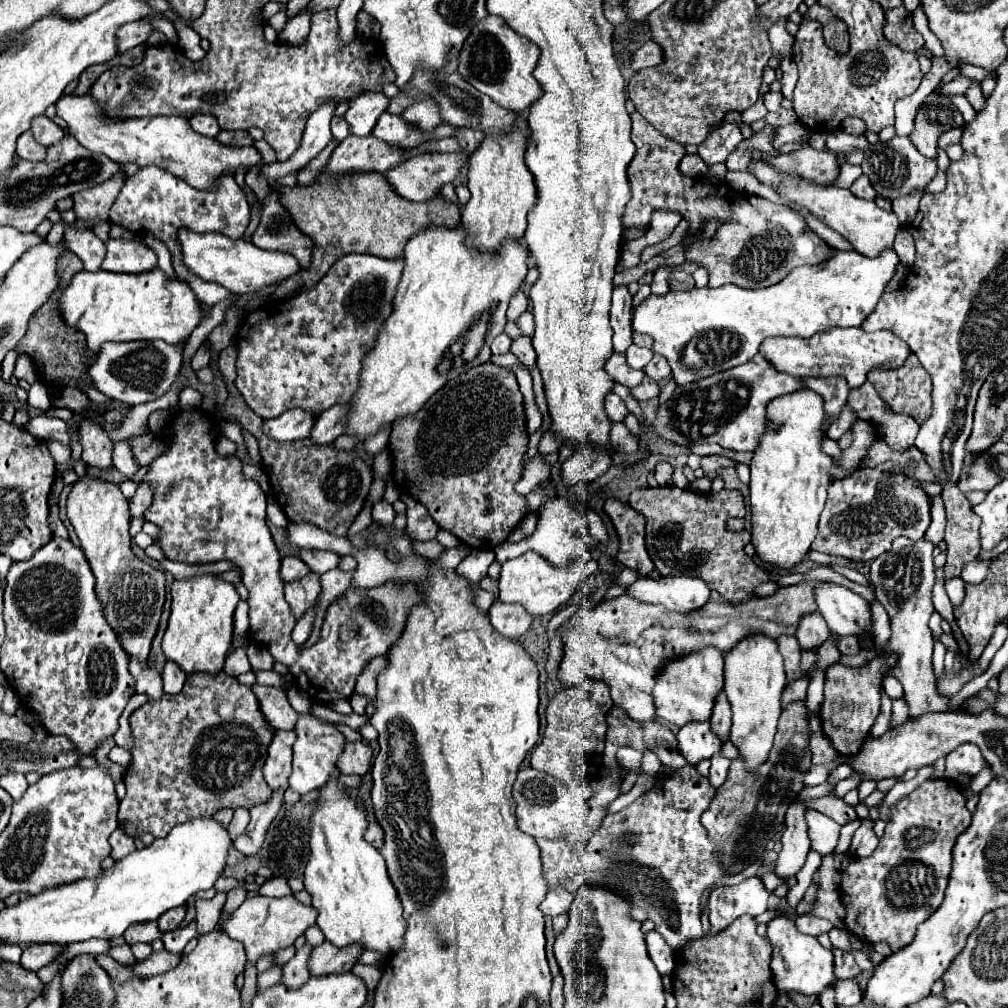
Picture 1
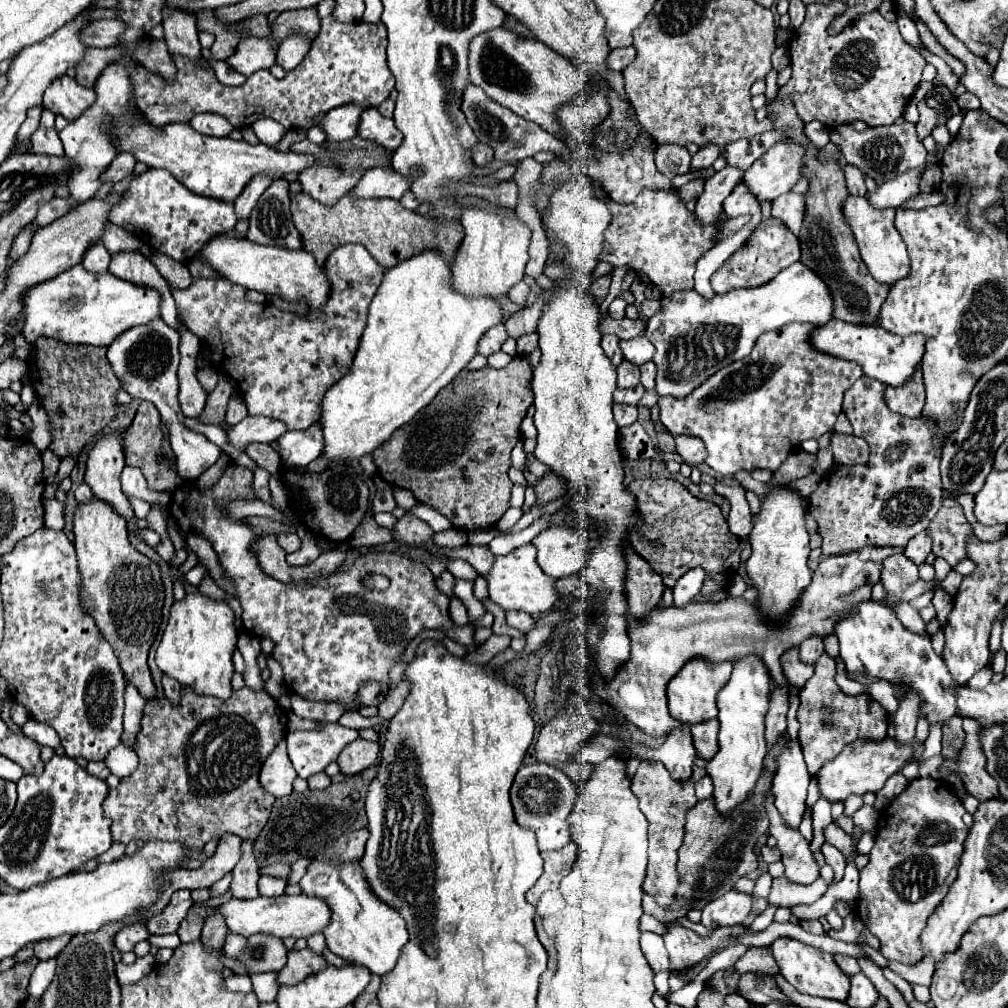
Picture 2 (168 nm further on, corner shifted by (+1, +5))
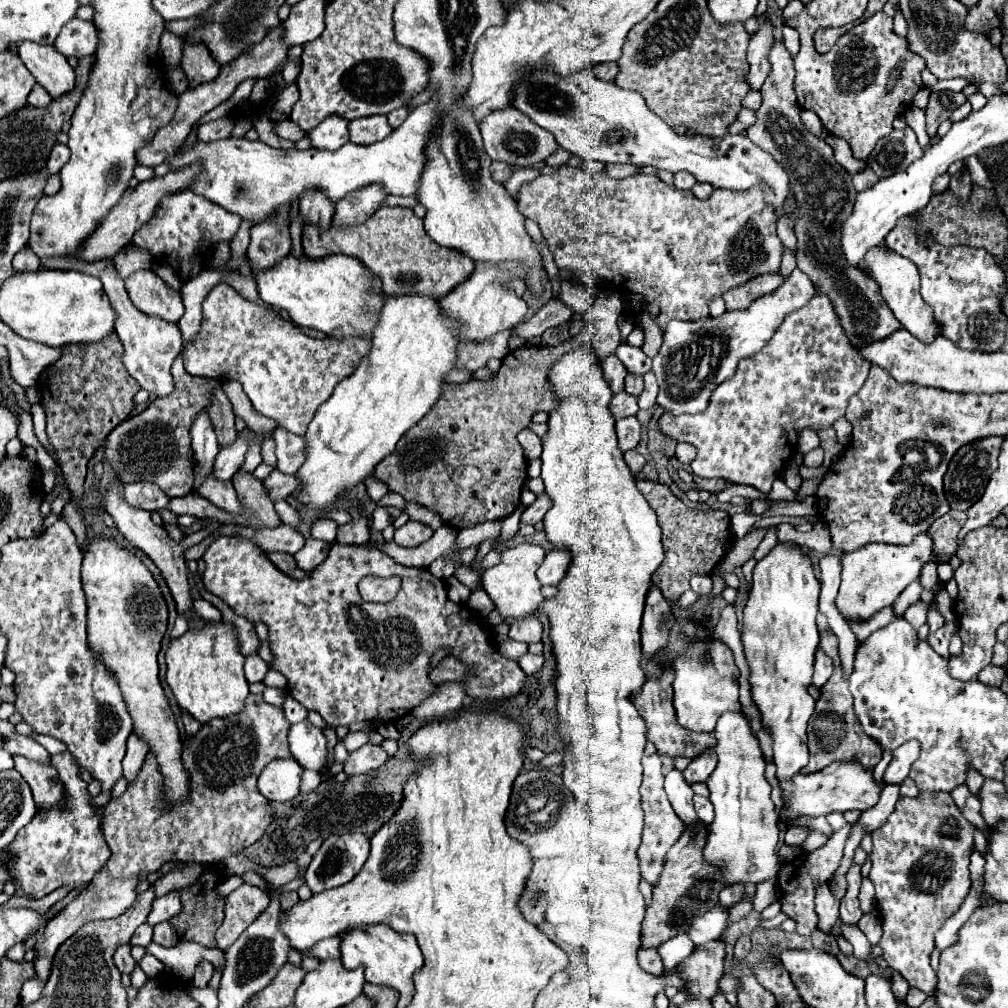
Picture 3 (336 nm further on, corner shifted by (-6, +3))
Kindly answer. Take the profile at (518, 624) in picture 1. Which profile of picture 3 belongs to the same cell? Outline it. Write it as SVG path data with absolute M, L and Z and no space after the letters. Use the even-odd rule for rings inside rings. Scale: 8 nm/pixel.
M534 616L514 620L510 624L510 638L518 642L526 642L526 644L538 642L542 638L542 622Z

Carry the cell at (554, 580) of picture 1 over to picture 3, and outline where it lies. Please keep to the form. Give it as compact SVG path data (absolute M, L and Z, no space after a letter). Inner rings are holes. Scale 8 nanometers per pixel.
M520 542L516 546L510 546L502 552L502 562L488 568L482 574L482 584L484 590L488 592L488 596L492 598L492 602L496 604L496 610L508 618L522 618L528 614L534 614L540 610L542 602L546 600L542 594L542 584L536 578L536 570L544 560L544 548L538 544L530 544L530 542Z

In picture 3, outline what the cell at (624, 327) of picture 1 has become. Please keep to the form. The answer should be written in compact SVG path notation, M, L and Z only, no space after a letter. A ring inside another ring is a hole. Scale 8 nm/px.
M610 354L602 360L602 368L604 368L604 374L606 374L606 380L612 388L614 394L622 392L624 390L624 376L628 374L628 370L624 368L624 364L616 358L616 354Z

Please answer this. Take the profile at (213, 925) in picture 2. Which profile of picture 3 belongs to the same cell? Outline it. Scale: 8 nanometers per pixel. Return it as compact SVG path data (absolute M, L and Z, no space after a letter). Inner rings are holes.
M202 960L202 962L196 966L196 972L194 972L192 984L194 984L196 988L204 988L204 986L208 986L208 982L210 982L212 974L214 974L214 964L212 964L212 962Z

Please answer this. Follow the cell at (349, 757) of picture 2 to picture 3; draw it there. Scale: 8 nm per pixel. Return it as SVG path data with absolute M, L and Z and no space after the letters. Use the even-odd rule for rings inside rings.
M364 744L358 750L348 754L348 758L344 762L344 772L348 776L366 774L366 772L372 772L372 770L380 768L386 760L388 760L388 754L382 750L382 746Z

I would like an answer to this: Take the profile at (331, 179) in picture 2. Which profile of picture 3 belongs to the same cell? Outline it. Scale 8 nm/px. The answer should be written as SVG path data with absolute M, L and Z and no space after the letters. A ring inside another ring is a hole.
M310 188L302 194L300 198L300 214L304 218L304 222L312 222L318 224L320 228L330 228L332 226L332 216L336 204L332 200L328 200L328 196L316 188Z

